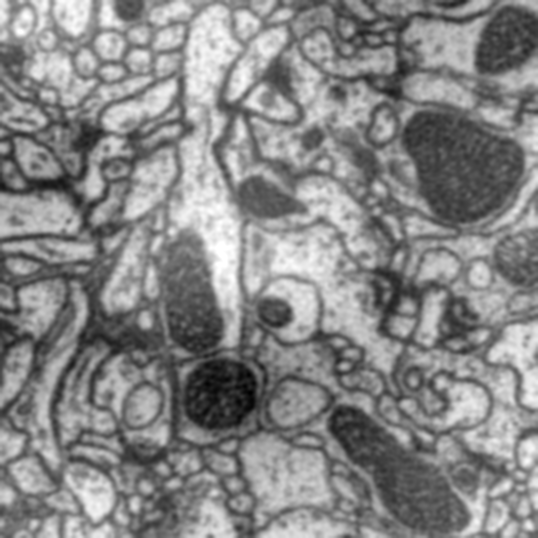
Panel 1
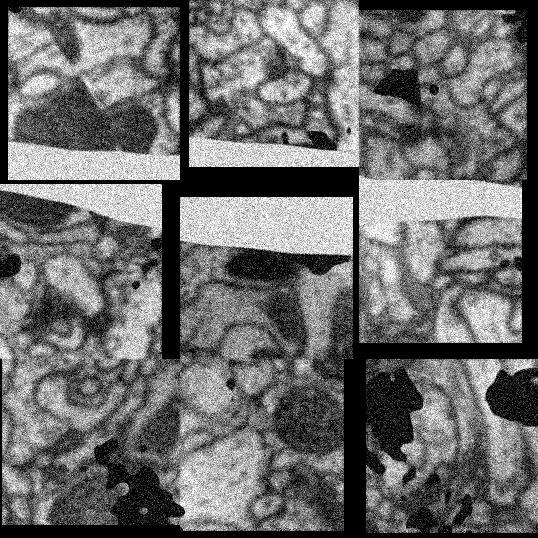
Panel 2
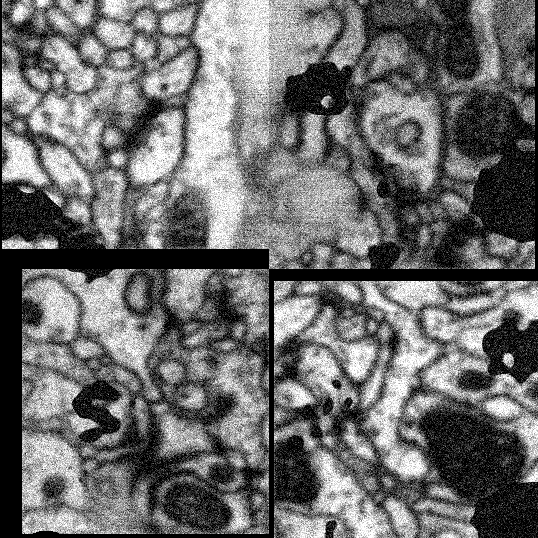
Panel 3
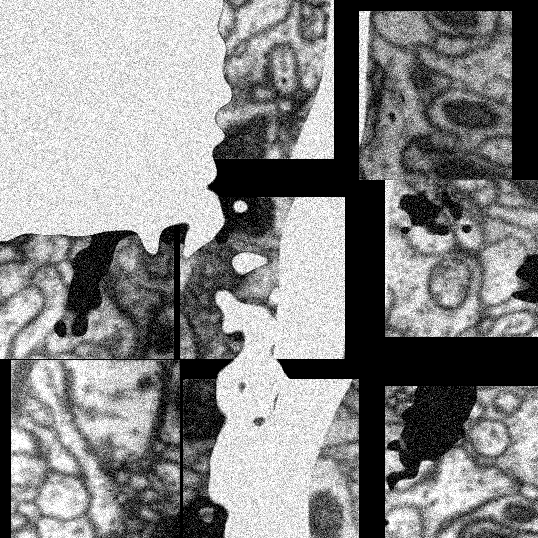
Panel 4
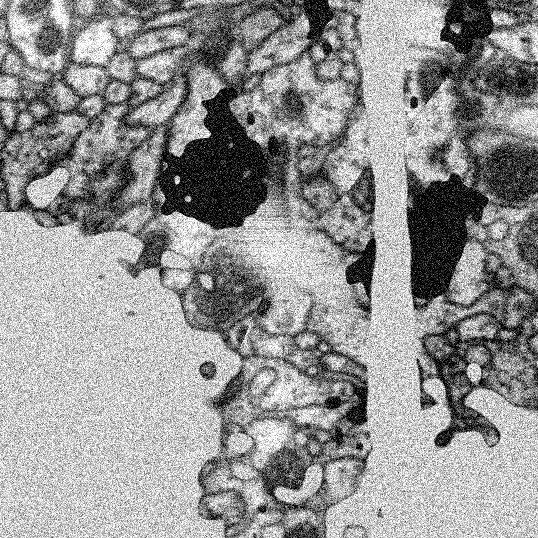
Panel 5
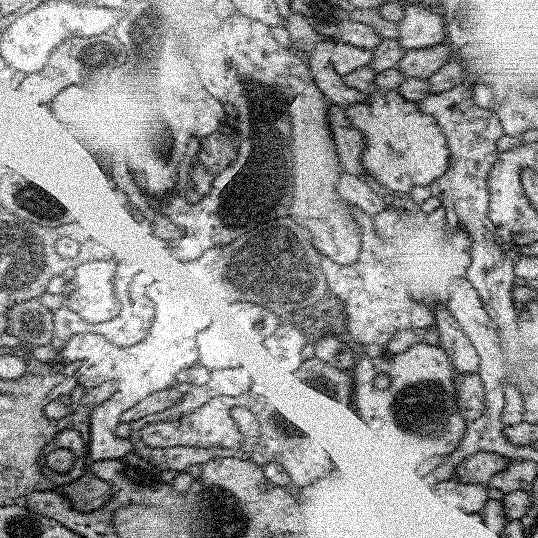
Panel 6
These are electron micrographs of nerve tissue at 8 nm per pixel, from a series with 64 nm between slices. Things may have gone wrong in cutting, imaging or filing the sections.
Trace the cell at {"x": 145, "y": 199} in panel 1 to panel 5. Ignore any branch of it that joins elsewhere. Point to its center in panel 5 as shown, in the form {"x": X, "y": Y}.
{"x": 146, "y": 162}

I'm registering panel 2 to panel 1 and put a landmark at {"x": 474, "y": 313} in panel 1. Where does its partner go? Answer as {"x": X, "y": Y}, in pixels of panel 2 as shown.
{"x": 31, "y": 315}

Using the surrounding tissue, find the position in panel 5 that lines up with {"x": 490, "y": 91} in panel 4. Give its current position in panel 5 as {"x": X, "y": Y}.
{"x": 532, "y": 58}

